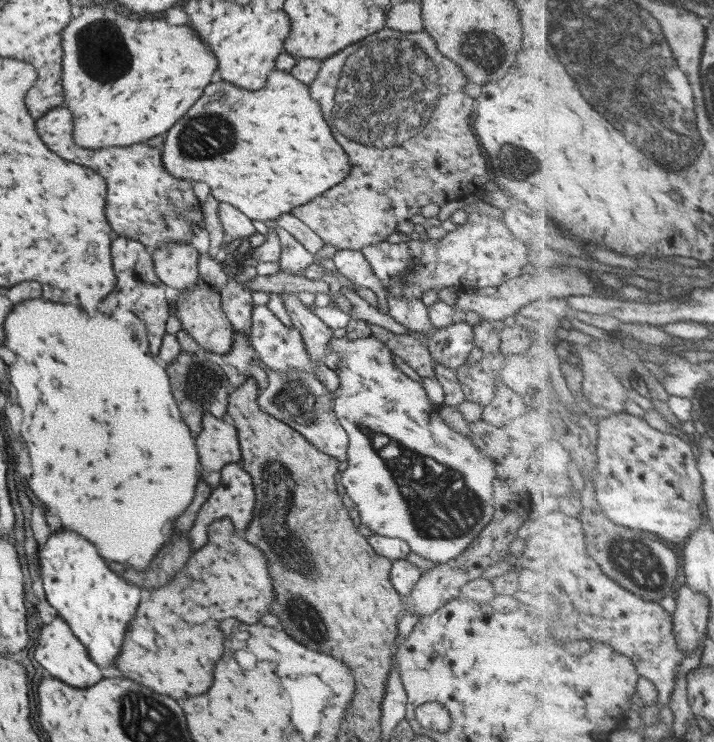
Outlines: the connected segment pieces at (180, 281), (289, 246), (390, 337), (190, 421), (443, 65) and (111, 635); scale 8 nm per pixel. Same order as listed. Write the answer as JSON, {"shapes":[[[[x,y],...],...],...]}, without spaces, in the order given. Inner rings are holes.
{"shapes":[[[[168,243],[151,251],[157,277],[181,292],[199,282],[199,255],[192,243]]],[[[275,223],[271,225],[271,228],[278,233],[281,242],[279,266],[283,272],[298,275],[301,270],[305,270],[316,262],[315,255],[308,252],[306,247],[300,244],[291,234],[288,234],[286,230]]],[[[368,323],[371,337],[380,340],[390,352],[400,357],[412,370],[421,377],[434,380],[435,363],[426,344],[407,335],[396,335],[392,331],[380,328],[378,324]]],[[[182,352],[165,368],[165,371],[169,376],[172,396],[177,406],[180,406],[182,418],[194,436],[202,430],[201,420],[204,413],[212,413],[221,419],[227,413],[228,396],[234,392],[234,386],[229,384],[227,376],[218,364],[195,354]]],[[[385,27],[381,31],[376,31],[376,34],[368,35],[365,39],[361,39],[360,42],[355,42],[344,48],[344,50],[323,59],[316,78],[308,84],[309,93],[312,100],[315,100],[321,106],[324,120],[328,124],[332,124],[330,126],[332,136],[338,140],[338,144],[350,156],[352,172],[340,184],[328,189],[324,194],[320,194],[320,198],[310,200],[304,206],[296,206],[291,210],[291,213],[320,236],[325,244],[335,246],[337,250],[360,250],[365,246],[386,241],[387,236],[397,231],[399,222],[409,221],[414,214],[420,214],[422,206],[426,206],[426,204],[439,204],[442,206],[455,199],[470,200],[472,196],[483,190],[484,184],[491,179],[490,175],[488,175],[488,170],[486,170],[486,158],[482,156],[480,144],[478,144],[476,136],[470,129],[470,116],[472,116],[471,112],[475,108],[475,99],[464,93],[464,86],[469,83],[459,66],[440,54],[436,41],[426,31],[407,33]]],[[[72,530],[52,532],[41,549],[36,544],[30,551],[41,566],[45,598],[54,608],[55,615],[68,623],[98,666],[114,666],[114,658],[122,646],[124,630],[134,618],[136,606],[142,600],[140,586],[120,578],[108,567],[106,559],[96,552],[96,546]]]]}

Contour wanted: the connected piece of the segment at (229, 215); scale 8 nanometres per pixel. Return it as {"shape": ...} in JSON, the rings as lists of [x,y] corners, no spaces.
{"shape":[[[221,202],[219,204],[218,214],[226,235],[221,244],[222,251],[225,250],[226,245],[233,239],[242,239],[257,233],[252,219],[248,218],[248,216],[231,204]]]}

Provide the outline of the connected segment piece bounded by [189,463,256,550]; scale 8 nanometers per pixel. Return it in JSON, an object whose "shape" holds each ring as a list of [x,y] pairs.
{"shape":[[[238,463],[224,466],[221,470],[220,484],[213,487],[208,500],[200,507],[192,528],[189,528],[189,536],[191,536],[189,542],[192,548],[197,550],[203,547],[207,543],[207,528],[209,524],[224,517],[231,520],[237,534],[243,538],[243,534],[248,528],[248,523],[252,520],[255,504],[255,488],[253,487],[251,476],[243,468],[240,468]]]}

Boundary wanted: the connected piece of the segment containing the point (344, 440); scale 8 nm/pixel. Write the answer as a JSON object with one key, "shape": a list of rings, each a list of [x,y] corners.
{"shape":[[[260,362],[268,375],[268,384],[258,396],[260,408],[297,430],[320,452],[333,457],[338,462],[347,460],[349,436],[335,415],[332,393],[318,381],[313,369],[291,368],[289,372],[276,372]]]}

